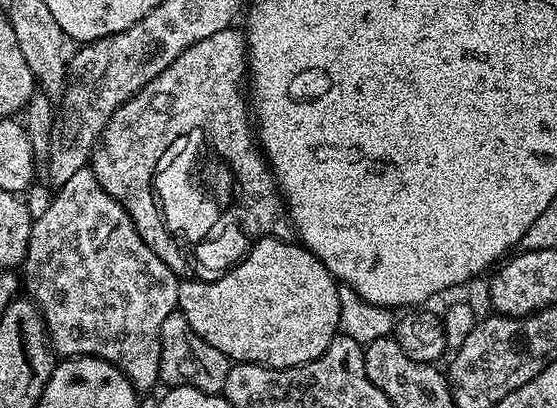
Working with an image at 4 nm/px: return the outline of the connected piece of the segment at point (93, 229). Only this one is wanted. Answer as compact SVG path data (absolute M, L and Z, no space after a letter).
M89 167L76 171L70 179L65 179L65 183L58 186L56 193L59 194L48 203L47 210L40 217L36 216L31 222L27 255L21 264L22 284L24 286L27 284L28 291L26 290L26 292L29 294L30 300L34 301L35 306L39 308L39 313L42 315L44 323L47 324L47 335L52 350L63 359L99 357L102 361L117 366L130 379L131 386L137 391L151 389L154 385L158 386L160 384L161 323L165 323L165 319L170 313L176 312L179 304L180 278L173 271L169 271L169 267L165 267L165 263L161 263L161 259L157 259L157 255L153 255L153 251L149 251L149 247L145 247L141 235L137 235L137 227L133 223L133 219L125 211L125 207L117 199L113 199L113 195L109 195L105 191L105 187L101 187L101 183L97 183L95 172Z

